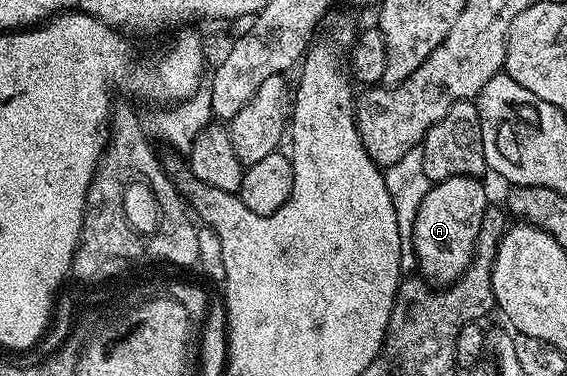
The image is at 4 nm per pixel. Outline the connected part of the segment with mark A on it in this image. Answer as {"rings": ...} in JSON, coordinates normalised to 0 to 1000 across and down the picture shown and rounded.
{"rings":[[[794,471],[765,484],[735,559],[727,614],[735,715],[762,761],[799,755],[824,718],[838,678],[848,582],[862,551],[859,503],[852,487],[841,471]]]}

